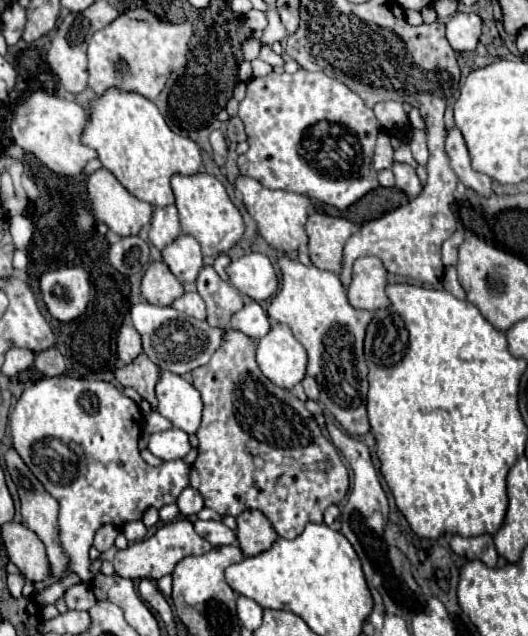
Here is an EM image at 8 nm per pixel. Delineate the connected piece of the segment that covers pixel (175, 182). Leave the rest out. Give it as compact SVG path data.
M203 171L195 175L173 175L171 189L175 193L175 207L179 209L181 231L193 235L199 241L203 255L217 257L221 253L227 253L243 237L243 219L217 177Z

